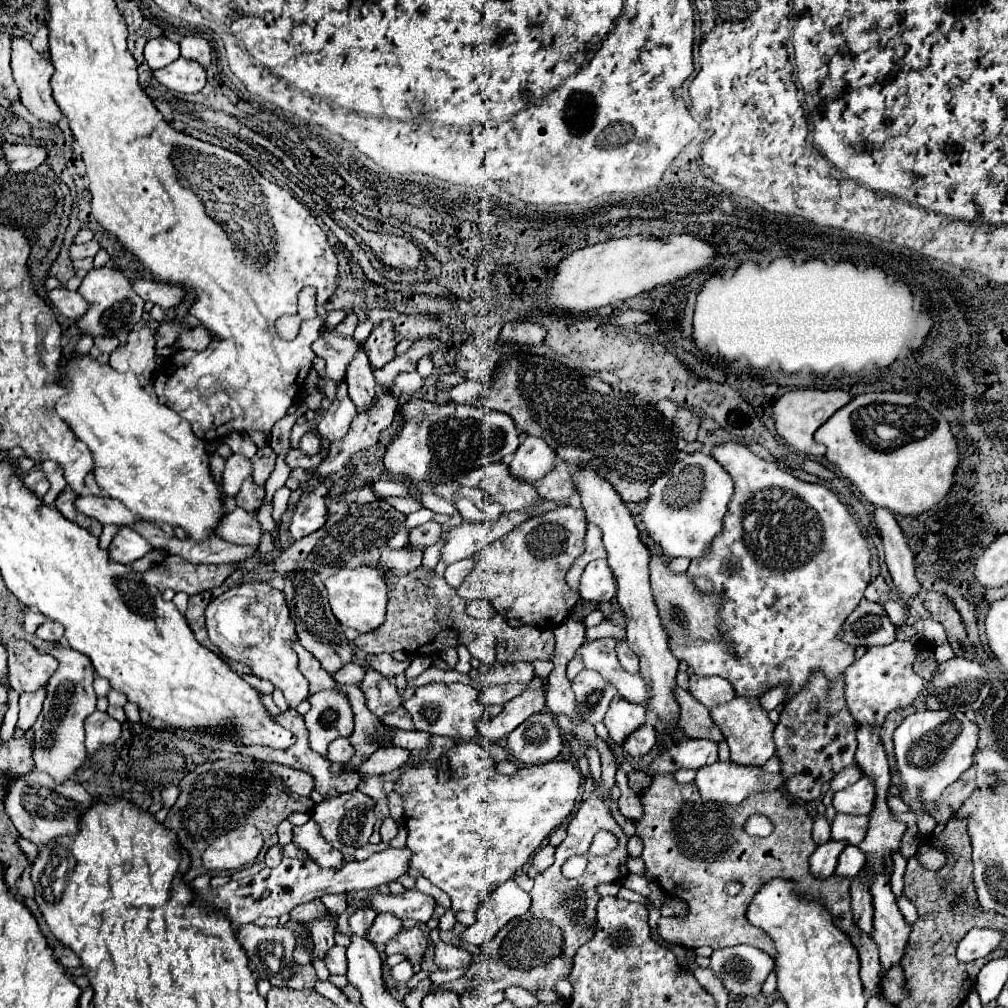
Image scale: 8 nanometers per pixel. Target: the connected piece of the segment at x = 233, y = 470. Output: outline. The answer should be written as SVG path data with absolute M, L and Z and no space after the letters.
M232 454L226 460L226 470L222 474L222 488L228 496L236 496L240 492L240 484L252 474L252 462L240 454Z

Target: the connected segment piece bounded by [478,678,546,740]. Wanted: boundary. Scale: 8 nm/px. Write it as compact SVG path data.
M532 678L526 692L522 692L518 698L504 704L504 710L498 716L480 720L478 730L490 740L506 738L520 722L524 722L526 718L530 718L532 714L536 714L544 708L546 694L544 694L542 686L544 686L544 682L540 678Z

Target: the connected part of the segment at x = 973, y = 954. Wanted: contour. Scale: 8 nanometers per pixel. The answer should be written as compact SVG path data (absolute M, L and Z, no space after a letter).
M972 928L960 942L956 956L962 962L972 962L976 958L986 958L994 952L1000 942L1004 940L1004 932L1000 930L986 930L986 928Z

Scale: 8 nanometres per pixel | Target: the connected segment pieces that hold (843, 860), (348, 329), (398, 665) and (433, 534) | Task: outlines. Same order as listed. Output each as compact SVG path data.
M846 846L838 858L838 866L834 874L854 878L862 870L864 862L866 862L866 856L860 852L858 846Z
M350 314L336 326L336 332L340 332L342 336L352 336L356 326L358 326L358 318L356 318L356 314Z
M378 654L378 656L372 656L372 658L370 658L370 666L372 666L374 670L378 670L380 674L384 674L386 678L394 680L396 676L400 676L400 674L404 674L404 672L408 670L410 660L406 660L406 662L396 662L396 660L392 660L390 654Z
M426 522L422 526L410 528L408 532L408 550L420 550L424 552L428 546L436 544L442 536L442 524L438 522Z

